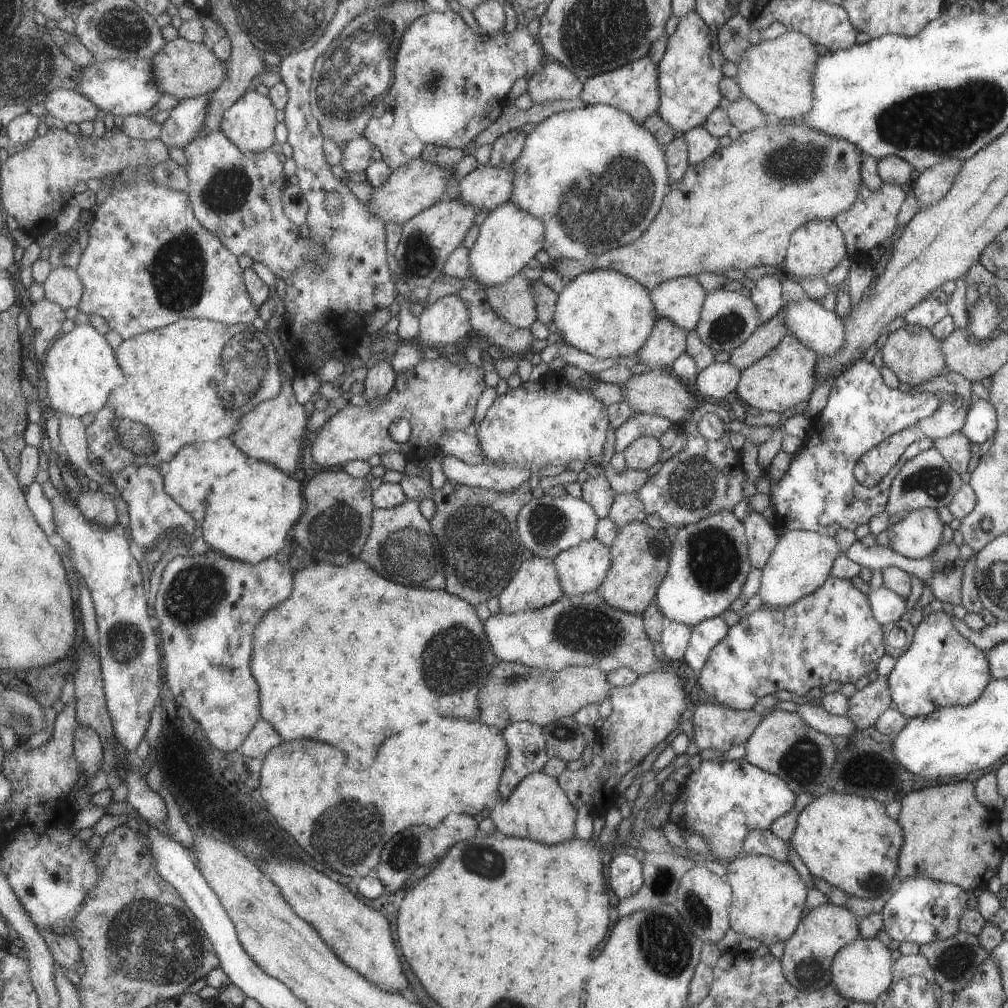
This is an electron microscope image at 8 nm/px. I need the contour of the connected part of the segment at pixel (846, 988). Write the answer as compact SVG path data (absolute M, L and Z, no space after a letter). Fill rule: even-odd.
M860 938L847 944L835 955L832 967L829 968L831 976L829 982L836 989L839 996L851 1000L851 1002L875 1002L875 998L887 990L891 984L891 954L889 950L877 940L877 938Z

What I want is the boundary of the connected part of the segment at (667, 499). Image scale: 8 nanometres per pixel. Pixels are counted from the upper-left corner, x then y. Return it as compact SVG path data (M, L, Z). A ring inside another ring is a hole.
M707 400L703 402L689 420L685 420L678 429L686 435L687 440L679 452L662 462L661 468L647 478L635 494L643 504L647 516L655 514L666 525L683 527L690 523L697 523L701 518L715 514L720 510L733 510L737 502L741 502L741 482L743 482L743 468L739 452L735 456L733 448L729 446L729 431L727 425L732 421L732 413L726 401L717 402ZM705 412L715 412L726 423L726 431L721 438L709 441L701 438L697 432L698 419Z

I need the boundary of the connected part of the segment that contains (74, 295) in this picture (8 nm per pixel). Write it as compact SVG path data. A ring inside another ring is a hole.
M71 266L55 268L47 278L44 290L45 297L59 304L63 309L78 308L79 304L84 301L85 284L78 270Z

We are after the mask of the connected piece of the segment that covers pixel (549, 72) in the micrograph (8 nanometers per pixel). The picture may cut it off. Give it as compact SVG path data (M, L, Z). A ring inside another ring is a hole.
M550 59L529 77L525 90L532 104L575 99L582 91L583 82L576 74Z

